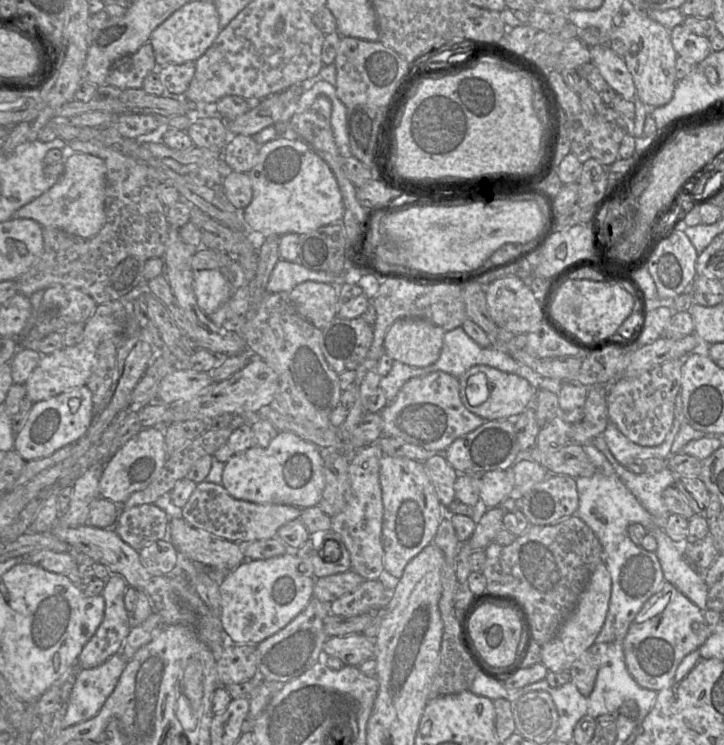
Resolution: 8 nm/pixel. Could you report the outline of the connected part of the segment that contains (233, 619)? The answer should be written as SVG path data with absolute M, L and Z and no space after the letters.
M289 550L264 560L245 560L219 585L221 596L220 621L230 641L238 645L257 645L274 635L298 614L313 598L314 577L299 572L302 560Z

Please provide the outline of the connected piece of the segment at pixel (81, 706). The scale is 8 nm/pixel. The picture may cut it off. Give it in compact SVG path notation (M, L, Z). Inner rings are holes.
M118 652L101 665L76 674L62 729L95 717L114 691L128 660Z

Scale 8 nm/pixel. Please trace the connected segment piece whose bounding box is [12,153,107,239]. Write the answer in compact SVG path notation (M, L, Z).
M84 153L69 156L64 165L62 178L41 196L19 208L12 218L32 219L42 227L59 229L83 239L92 238L106 221L106 165L102 159Z

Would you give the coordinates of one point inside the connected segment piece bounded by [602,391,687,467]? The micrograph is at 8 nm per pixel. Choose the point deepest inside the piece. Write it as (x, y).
(624, 451)

